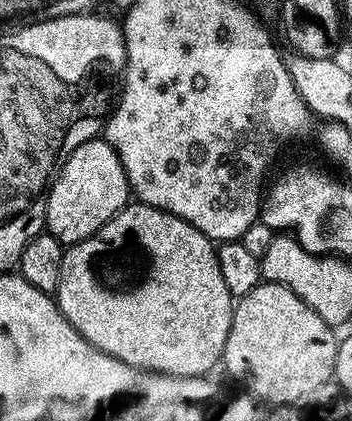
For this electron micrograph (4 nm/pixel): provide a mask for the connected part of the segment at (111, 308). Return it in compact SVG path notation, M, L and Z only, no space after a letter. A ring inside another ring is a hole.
M141 202L127 203L126 207L120 209L103 228L96 230L92 238L69 245L63 251L56 299L59 310L66 315L70 325L94 348L99 348L109 356L115 356L117 360L133 368L142 368L145 372L163 372L169 376L206 376L214 367L219 367L224 354L224 342L228 342L228 330L232 326L232 314L236 303L236 297L231 294L227 283L224 282L224 274L220 274L215 241L209 240L203 232L196 230L196 226L192 226L184 218Z

